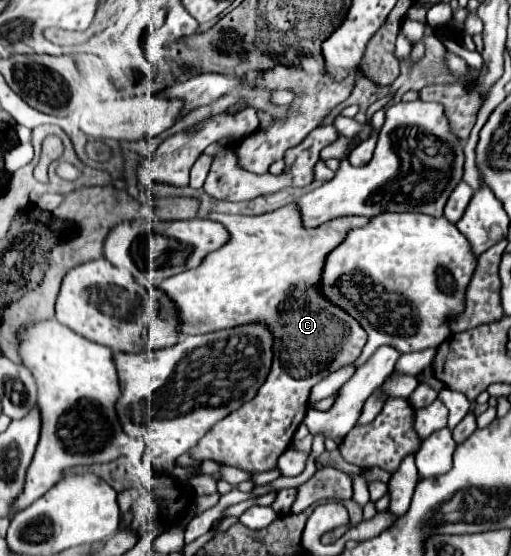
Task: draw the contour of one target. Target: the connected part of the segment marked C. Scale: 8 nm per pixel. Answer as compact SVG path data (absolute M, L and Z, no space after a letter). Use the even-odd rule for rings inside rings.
M294 204L282 206L274 212L260 216L230 216L210 212L208 218L226 226L230 234L226 246L222 246L222 250L214 250L214 254L208 254L194 270L186 270L156 284L176 304L180 334L182 336L204 334L260 320L270 326L276 344L274 344L272 370L264 386L260 386L258 394L242 408L238 408L234 414L228 414L226 418L222 418L222 422L216 422L206 432L206 438L202 438L202 442L198 442L198 446L190 450L190 456L196 462L214 460L220 466L234 466L250 474L266 472L276 468L278 456L290 446L296 428L302 424L304 414L308 410L308 396L312 386L318 384L330 372L354 362L368 340L364 328L344 310L332 306L326 298L322 298L318 290L318 280L326 254L346 238L348 230L364 226L368 218L344 216L334 218L318 228L304 228L300 222L298 208Z

